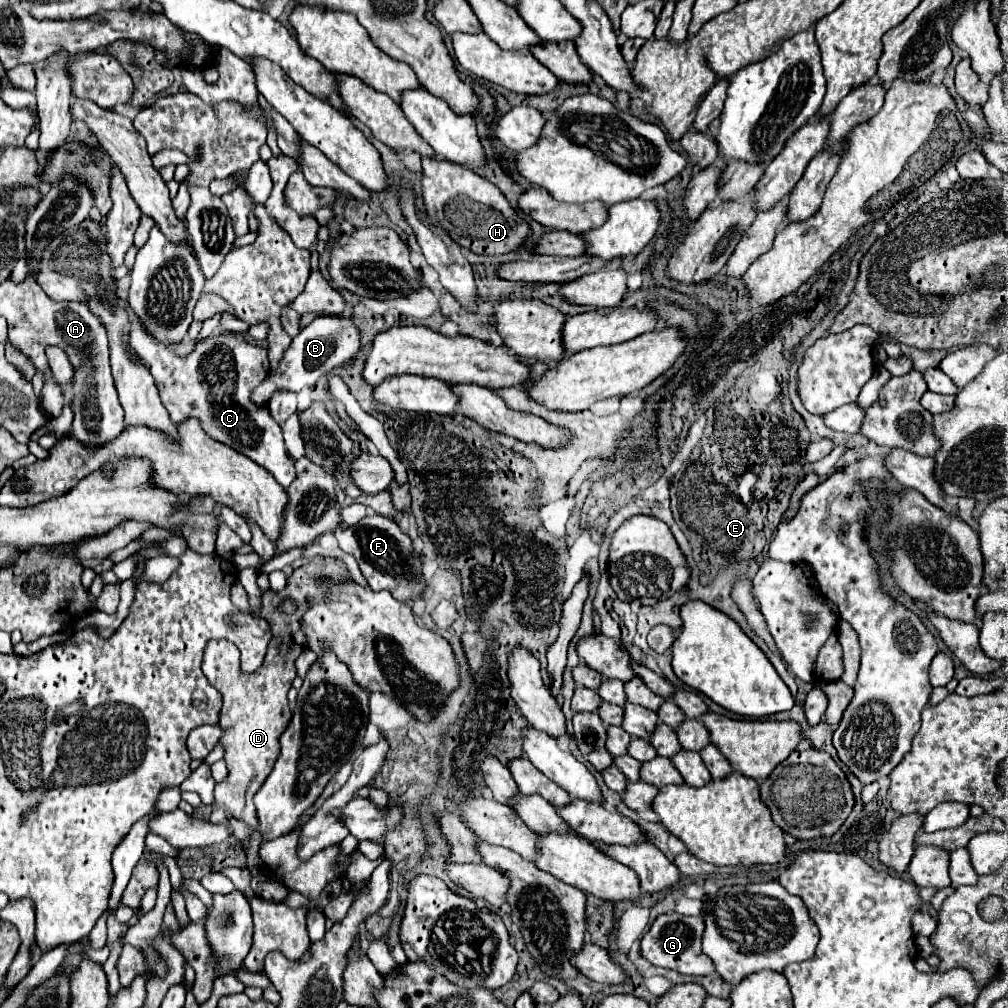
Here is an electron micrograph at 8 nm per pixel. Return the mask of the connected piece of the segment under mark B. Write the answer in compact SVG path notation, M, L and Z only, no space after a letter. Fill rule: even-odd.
M320 316L312 324L308 324L290 344L290 348L284 352L284 358L280 362L280 368L276 374L270 374L254 392L252 400L256 404L268 404L274 390L290 390L300 392L302 388L314 386L320 376L330 374L334 368L348 364L356 352L360 350L360 330L352 318L346 316Z

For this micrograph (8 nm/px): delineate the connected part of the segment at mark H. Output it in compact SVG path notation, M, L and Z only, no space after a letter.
M422 158L422 196L428 208L428 218L434 226L440 226L460 246L470 248L482 256L504 256L516 252L520 242L530 236L530 226L516 208L512 208L498 186L478 176L476 172L450 164L446 160Z

